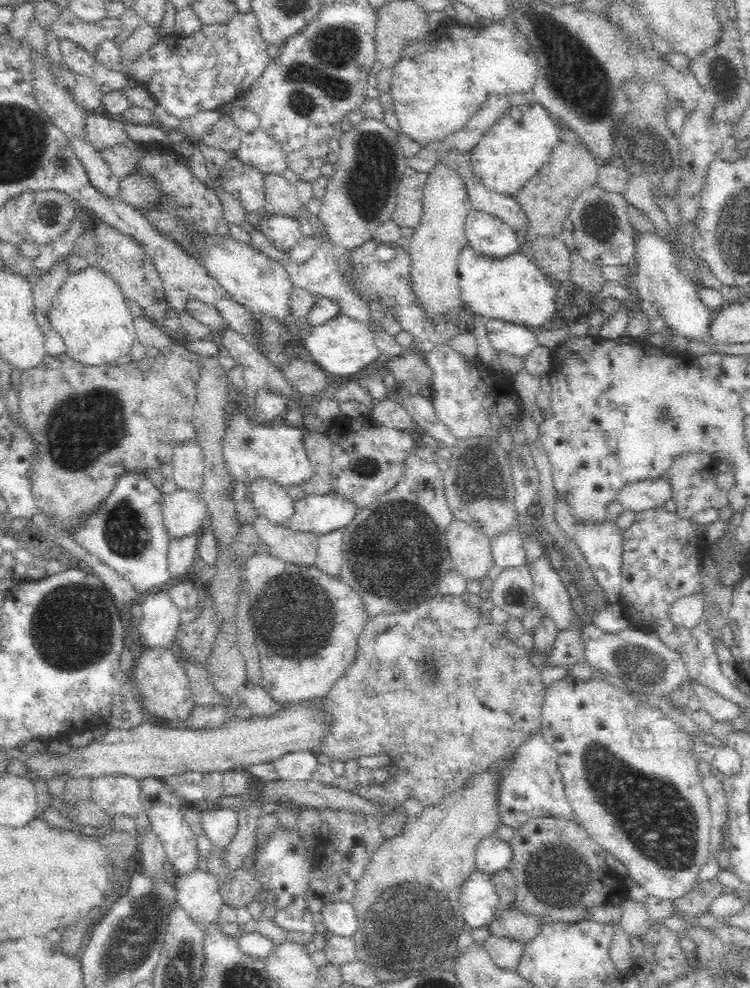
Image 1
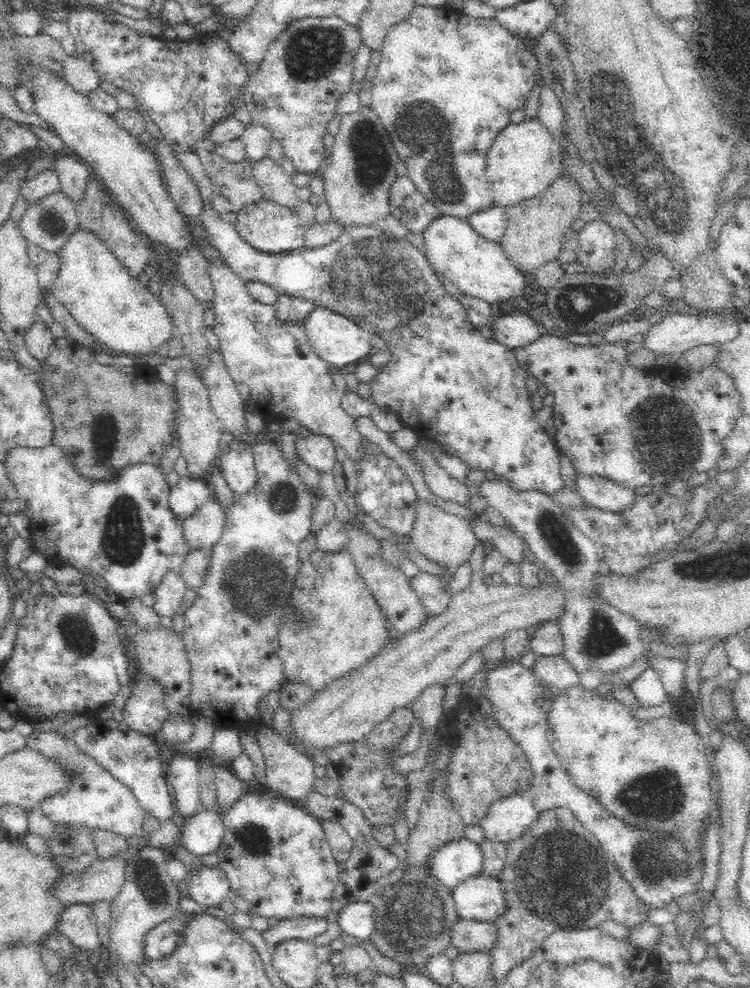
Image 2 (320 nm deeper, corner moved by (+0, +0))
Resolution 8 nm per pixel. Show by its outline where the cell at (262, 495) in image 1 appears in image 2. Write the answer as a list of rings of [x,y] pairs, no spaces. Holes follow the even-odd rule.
[[[252,439],[235,440],[231,449],[223,456],[224,475],[229,487],[237,496],[251,493],[259,481],[253,455]]]

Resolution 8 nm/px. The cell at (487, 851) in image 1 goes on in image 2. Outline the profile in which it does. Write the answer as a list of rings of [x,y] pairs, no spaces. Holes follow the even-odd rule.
[[[465,836],[444,845],[433,854],[433,873],[450,888],[458,882],[482,874],[484,855],[482,847]]]

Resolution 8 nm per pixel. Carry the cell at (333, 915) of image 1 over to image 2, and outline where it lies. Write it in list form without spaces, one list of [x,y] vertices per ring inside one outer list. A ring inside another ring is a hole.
[[[348,902],[336,912],[336,922],[347,940],[366,941],[372,934],[372,902]]]

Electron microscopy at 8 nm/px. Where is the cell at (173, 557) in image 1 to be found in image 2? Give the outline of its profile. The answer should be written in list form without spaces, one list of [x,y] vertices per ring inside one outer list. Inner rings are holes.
[[[210,498],[192,516],[181,521],[182,538],[188,550],[212,550],[221,537],[224,519],[222,507]]]

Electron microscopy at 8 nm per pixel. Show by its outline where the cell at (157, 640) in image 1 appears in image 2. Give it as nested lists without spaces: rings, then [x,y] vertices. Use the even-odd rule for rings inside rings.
[[[167,572],[162,582],[152,590],[154,604],[153,609],[160,617],[173,618],[182,611],[182,598],[187,586],[180,581],[176,572]]]

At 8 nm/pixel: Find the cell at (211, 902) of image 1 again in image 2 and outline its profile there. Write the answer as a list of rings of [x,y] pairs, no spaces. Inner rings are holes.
[[[202,866],[188,880],[188,897],[200,906],[219,906],[230,896],[229,880],[219,867]]]

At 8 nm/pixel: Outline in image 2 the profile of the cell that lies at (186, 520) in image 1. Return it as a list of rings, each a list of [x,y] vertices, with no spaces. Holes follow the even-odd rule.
[[[182,477],[176,488],[168,494],[169,507],[176,519],[183,521],[192,516],[205,502],[212,498],[206,479],[193,480]]]

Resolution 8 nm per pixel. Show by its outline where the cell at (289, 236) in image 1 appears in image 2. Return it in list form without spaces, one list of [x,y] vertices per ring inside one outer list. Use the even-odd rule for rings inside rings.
[[[262,199],[258,203],[244,206],[237,214],[238,219],[234,226],[240,237],[258,251],[270,253],[294,251],[304,247],[304,232],[308,228],[308,224],[300,219],[296,211]]]

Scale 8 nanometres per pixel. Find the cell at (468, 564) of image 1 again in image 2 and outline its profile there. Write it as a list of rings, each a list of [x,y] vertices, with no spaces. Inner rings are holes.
[[[420,500],[416,522],[411,530],[411,542],[428,560],[439,563],[446,568],[454,569],[469,562],[473,550],[479,544],[476,531],[470,521],[434,507]]]

